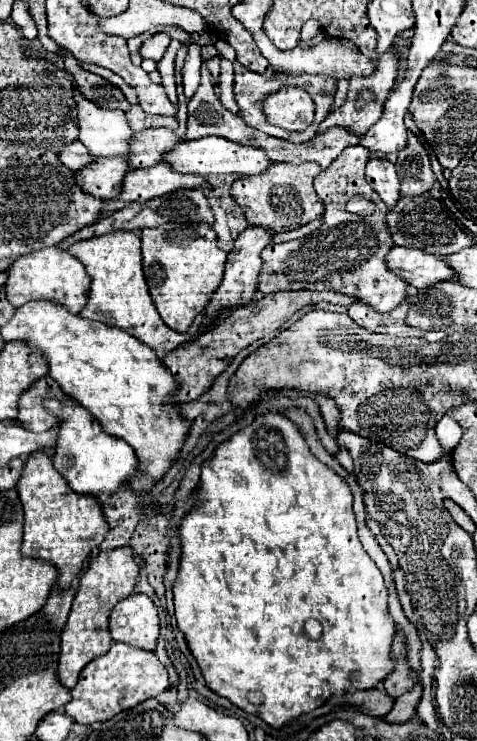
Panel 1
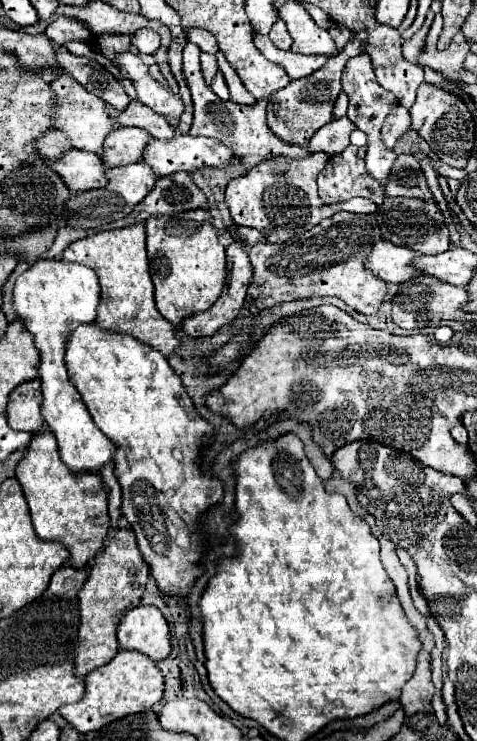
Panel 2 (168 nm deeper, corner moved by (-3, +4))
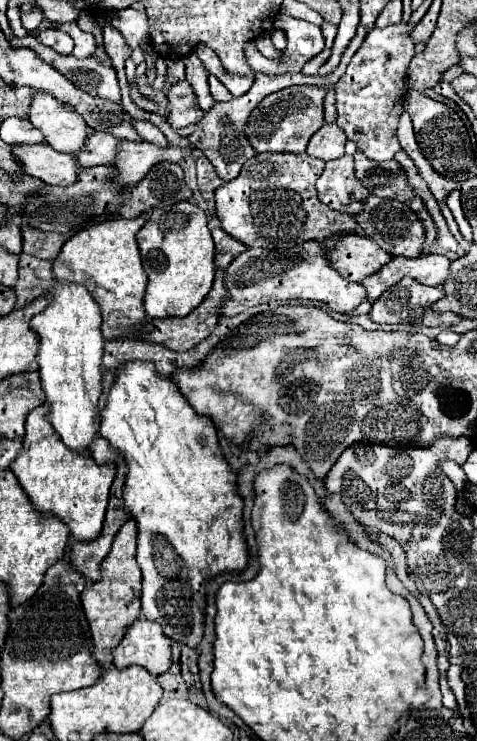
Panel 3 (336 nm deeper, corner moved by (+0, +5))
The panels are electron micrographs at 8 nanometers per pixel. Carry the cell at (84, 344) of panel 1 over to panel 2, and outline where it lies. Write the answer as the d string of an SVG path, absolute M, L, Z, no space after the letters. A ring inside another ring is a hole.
M79 325L69 335L65 361L71 373L71 381L81 393L95 425L115 445L115 475L123 485L121 513L131 523L131 529L137 535L141 557L149 565L157 589L167 597L185 599L203 573L199 561L205 553L205 543L197 533L197 523L209 507L223 501L223 481L213 475L205 477L199 465L201 445L207 437L213 437L213 425L195 411L193 401L181 385L181 377L173 373L165 357L149 345L139 345L139 341L129 335L109 333L99 329L97 325Z

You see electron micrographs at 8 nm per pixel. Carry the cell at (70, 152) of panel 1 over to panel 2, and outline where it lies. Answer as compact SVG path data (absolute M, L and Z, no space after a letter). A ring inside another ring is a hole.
M49 129L45 135L41 135L41 137L35 141L35 149L39 151L41 157L53 159L53 157L61 155L63 151L69 151L71 145L69 145L69 141L65 141L65 135L63 135L61 131Z

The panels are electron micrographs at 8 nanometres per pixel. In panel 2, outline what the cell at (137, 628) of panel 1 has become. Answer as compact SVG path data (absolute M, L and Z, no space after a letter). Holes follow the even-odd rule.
M139 605L131 609L117 627L117 639L121 649L139 651L155 663L171 653L169 625L157 607Z

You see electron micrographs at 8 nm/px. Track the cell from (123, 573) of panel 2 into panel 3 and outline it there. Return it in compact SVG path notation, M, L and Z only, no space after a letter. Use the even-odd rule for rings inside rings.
M130 518L118 530L108 556L100 564L102 578L96 582L90 582L88 588L82 592L82 606L84 606L84 614L86 614L92 642L94 642L92 656L96 658L102 670L110 666L108 658L112 660L112 650L118 646L118 640L122 640L126 626L140 616L142 576L140 576L140 566L136 564L136 534L138 534L136 522Z

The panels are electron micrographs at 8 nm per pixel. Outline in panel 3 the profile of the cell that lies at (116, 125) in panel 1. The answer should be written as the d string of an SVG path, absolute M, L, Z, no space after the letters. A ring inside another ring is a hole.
M34 92L30 104L30 122L46 136L46 142L58 150L68 154L78 154L82 144L86 144L86 136L90 136L92 128L60 100L46 92Z

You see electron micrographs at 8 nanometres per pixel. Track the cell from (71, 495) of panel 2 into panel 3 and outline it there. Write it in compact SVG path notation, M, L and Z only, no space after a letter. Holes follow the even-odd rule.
M44 404L44 406L34 408L34 412L28 414L26 436L24 436L24 442L22 442L24 446L22 446L22 452L18 454L18 458L14 460L14 464L10 466L10 470L16 474L22 490L26 492L32 506L40 514L52 514L58 520L62 520L64 524L68 524L70 534L76 542L92 542L102 532L104 512L106 512L106 506L108 506L108 492L110 492L116 468L114 468L114 464L98 466L92 456L84 456L84 454L90 454L90 452L70 452L62 444L62 440L58 440L58 434L54 432L52 424L46 420L46 410L48 410L48 406Z

